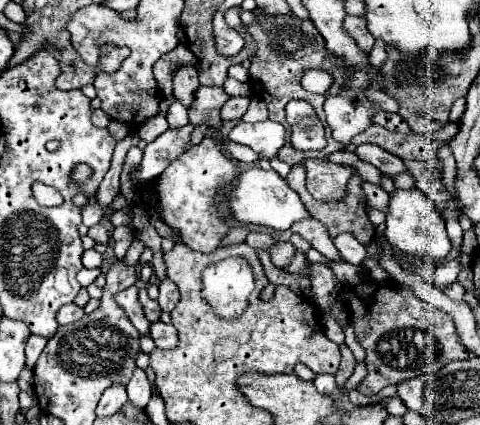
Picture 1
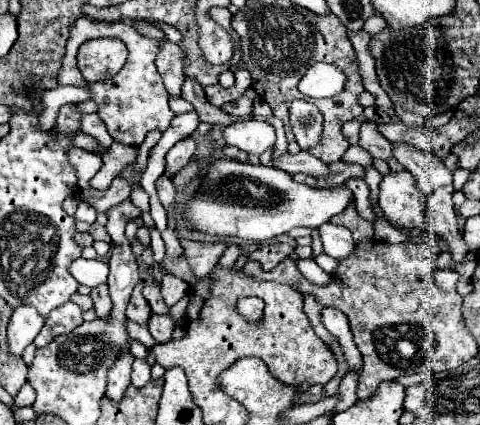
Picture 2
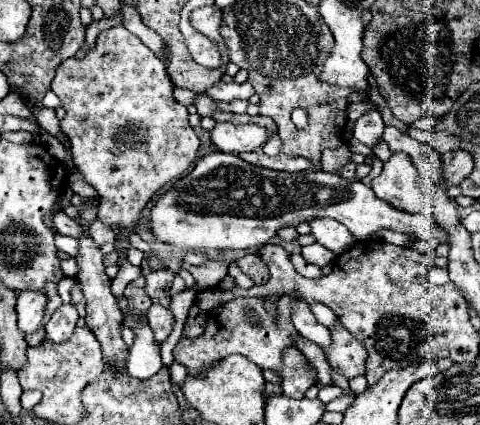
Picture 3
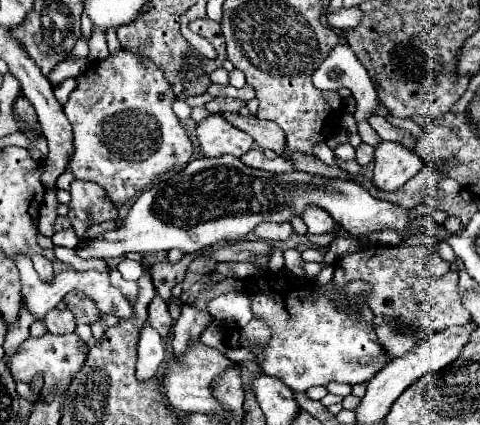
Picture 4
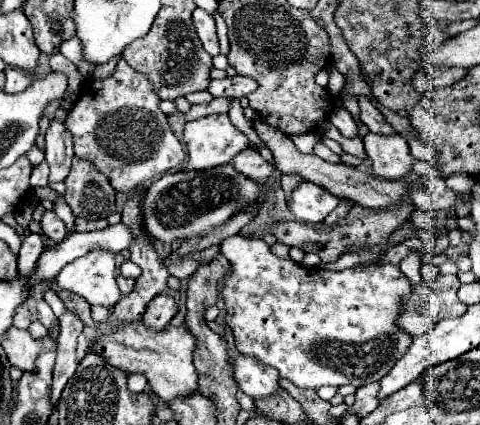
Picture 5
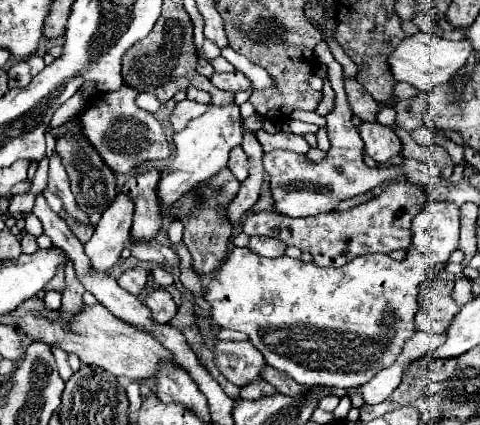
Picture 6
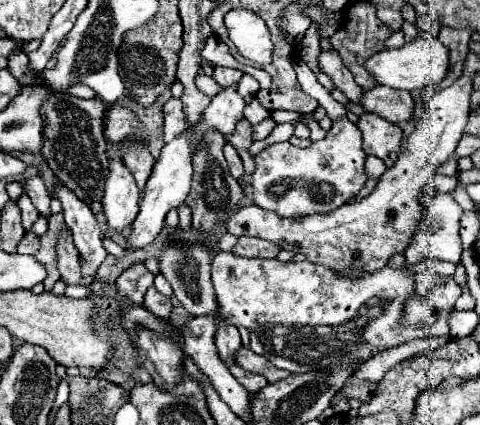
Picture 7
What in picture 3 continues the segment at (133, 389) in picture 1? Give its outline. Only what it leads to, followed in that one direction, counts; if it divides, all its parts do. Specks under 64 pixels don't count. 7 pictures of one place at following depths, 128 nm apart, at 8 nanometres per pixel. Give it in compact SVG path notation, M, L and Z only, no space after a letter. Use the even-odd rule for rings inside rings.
M130 306L122 314L130 314L136 320L136 326L134 326L136 336L134 336L134 344L130 348L126 370L130 376L134 376L138 380L146 380L162 368L160 342L154 338L150 324L146 320L140 322L140 318L146 318L146 314L142 314Z

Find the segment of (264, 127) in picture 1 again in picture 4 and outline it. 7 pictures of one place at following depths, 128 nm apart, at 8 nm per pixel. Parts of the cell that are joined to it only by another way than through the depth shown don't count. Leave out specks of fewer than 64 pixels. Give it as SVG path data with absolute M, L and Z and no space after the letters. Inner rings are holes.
M210 114L196 124L198 150L204 158L220 158L224 154L240 158L252 148L252 138L226 122L222 114Z

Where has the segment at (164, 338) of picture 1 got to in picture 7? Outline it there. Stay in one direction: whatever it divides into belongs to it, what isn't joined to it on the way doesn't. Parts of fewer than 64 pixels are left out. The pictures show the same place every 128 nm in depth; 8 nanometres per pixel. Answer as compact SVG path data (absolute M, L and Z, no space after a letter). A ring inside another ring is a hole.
M150 286L148 292L146 292L146 296L144 296L144 308L148 308L152 314L156 312L158 318L166 318L166 316L170 316L170 312L172 312L170 298L162 296L154 286Z

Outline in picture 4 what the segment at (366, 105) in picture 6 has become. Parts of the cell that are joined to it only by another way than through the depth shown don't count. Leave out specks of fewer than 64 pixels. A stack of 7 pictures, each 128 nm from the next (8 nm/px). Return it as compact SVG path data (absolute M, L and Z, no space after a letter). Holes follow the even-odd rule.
M372 114L368 118L368 124L376 130L376 134L382 138L382 140L390 140L390 142L398 142L398 144L404 144L408 150L412 150L416 146L414 142L414 136L402 128L396 128L392 126L384 116L378 116L378 114Z

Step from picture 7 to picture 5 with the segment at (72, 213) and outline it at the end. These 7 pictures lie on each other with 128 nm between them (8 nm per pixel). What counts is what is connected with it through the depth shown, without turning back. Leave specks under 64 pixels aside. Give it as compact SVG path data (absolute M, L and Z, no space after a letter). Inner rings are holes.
M52 120L46 132L46 160L50 164L48 182L64 182L72 166L72 140L62 122Z

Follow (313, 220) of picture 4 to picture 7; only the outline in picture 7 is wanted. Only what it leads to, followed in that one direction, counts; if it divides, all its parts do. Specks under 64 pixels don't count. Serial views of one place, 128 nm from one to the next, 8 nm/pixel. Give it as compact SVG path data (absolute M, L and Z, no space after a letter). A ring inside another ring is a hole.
M348 118L334 122L326 138L312 142L308 148L296 148L290 142L270 144L254 158L256 170L250 178L254 204L272 210L278 216L332 212L354 198L368 180L364 158L362 135Z

